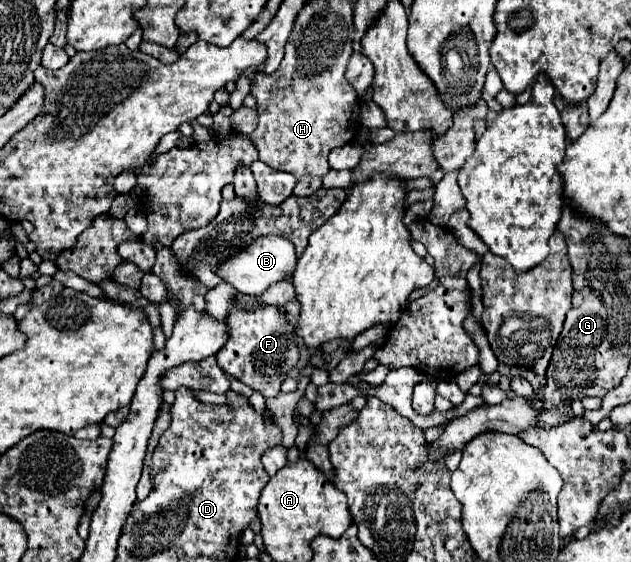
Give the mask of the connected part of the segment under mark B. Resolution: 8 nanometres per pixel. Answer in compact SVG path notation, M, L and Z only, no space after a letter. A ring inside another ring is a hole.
M267 235L267 237L259 237L255 239L249 247L245 247L241 253L229 257L227 261L223 261L217 269L217 275L233 285L239 293L249 293L249 295L255 295L259 297L267 285L271 283L277 283L277 281L283 281L283 277L287 273L293 273L297 265L297 255L295 255L295 247L291 241L287 239L281 239L281 237L275 237L275 235Z

